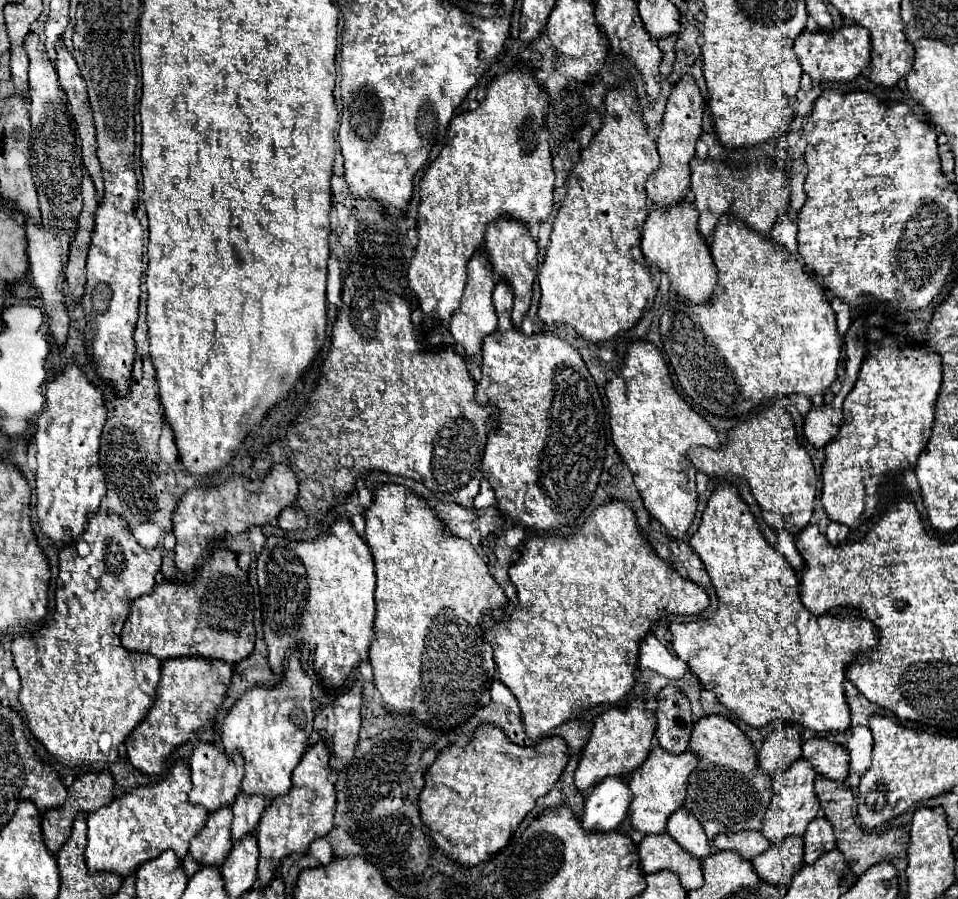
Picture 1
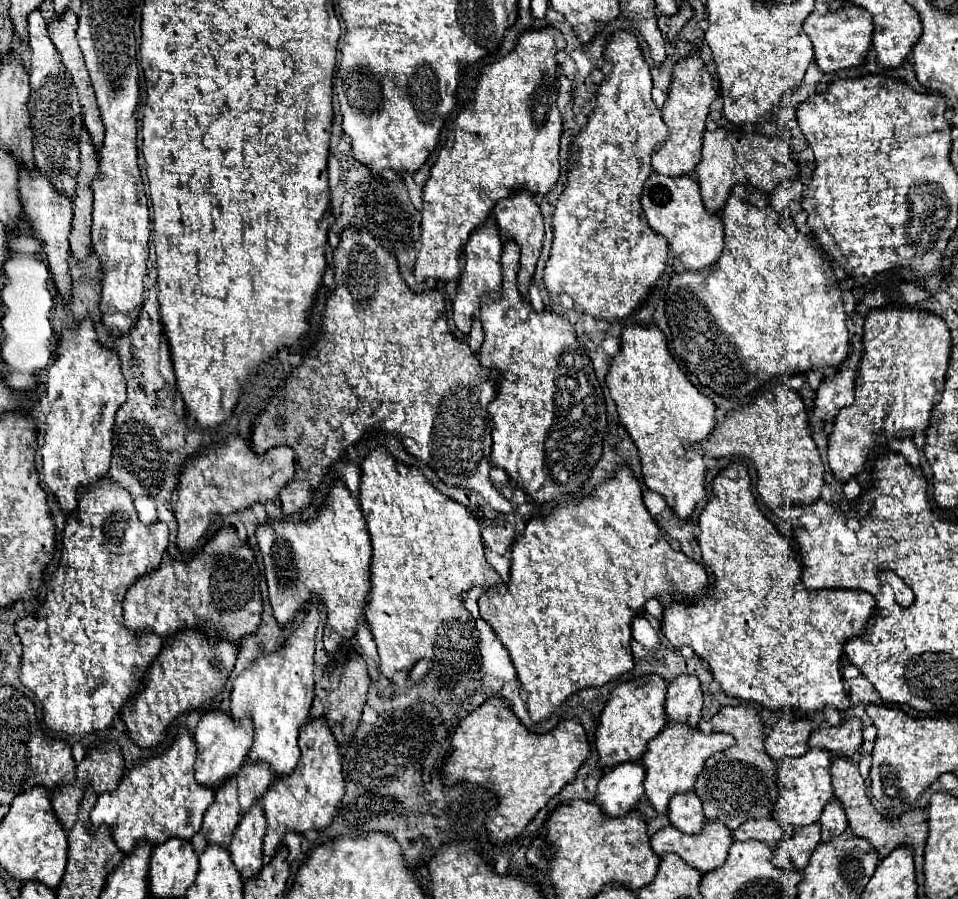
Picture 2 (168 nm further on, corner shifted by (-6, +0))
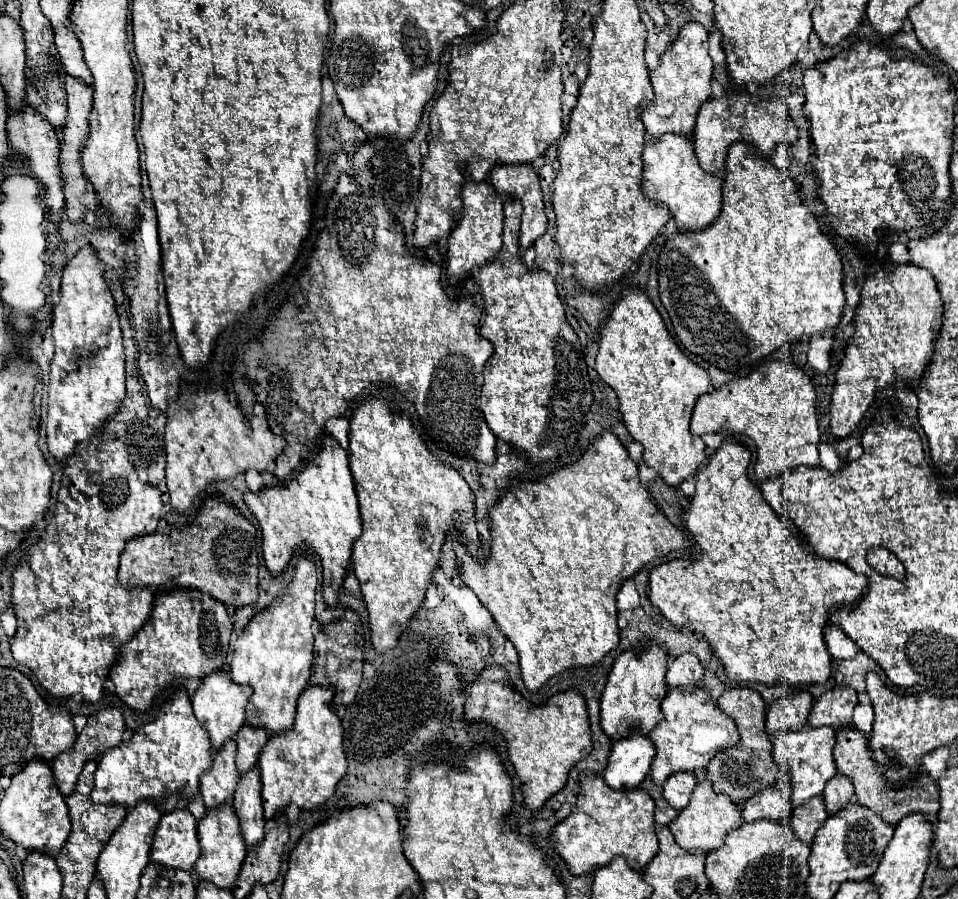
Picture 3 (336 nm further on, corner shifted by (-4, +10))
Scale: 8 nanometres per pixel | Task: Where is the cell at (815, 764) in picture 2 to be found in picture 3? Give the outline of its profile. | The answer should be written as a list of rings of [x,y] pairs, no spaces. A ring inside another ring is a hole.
[[[802,728],[800,732],[780,732],[774,738],[774,754],[776,758],[784,758],[790,766],[790,778],[792,778],[792,808],[798,808],[800,804],[808,802],[814,796],[822,796],[824,786],[832,776],[838,774],[832,748],[834,748],[834,730],[832,728]]]

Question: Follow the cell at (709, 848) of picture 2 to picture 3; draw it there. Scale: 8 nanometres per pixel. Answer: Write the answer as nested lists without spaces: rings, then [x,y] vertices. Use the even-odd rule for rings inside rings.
[[[700,770],[696,774],[696,778],[700,780],[688,808],[684,808],[670,824],[670,832],[674,834],[676,842],[684,848],[684,850],[702,850],[702,852],[712,852],[716,848],[720,848],[724,844],[724,838],[730,830],[740,828],[742,826],[742,818],[740,818],[740,808],[736,804],[732,804],[732,800],[728,800],[728,796],[724,794],[716,794],[710,786],[710,782],[704,778],[704,770]]]

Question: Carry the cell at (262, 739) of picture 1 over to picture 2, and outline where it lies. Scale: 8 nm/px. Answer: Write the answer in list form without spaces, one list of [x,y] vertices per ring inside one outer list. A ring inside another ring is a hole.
[[[316,602],[306,608],[304,618],[296,630],[284,640],[284,644],[272,654],[256,658],[234,680],[230,696],[230,712],[234,718],[242,718],[250,712],[254,722],[254,744],[250,748],[250,762],[268,762],[276,776],[290,774],[300,760],[298,730],[310,718],[310,706],[314,698],[314,634],[320,622],[320,610]]]

